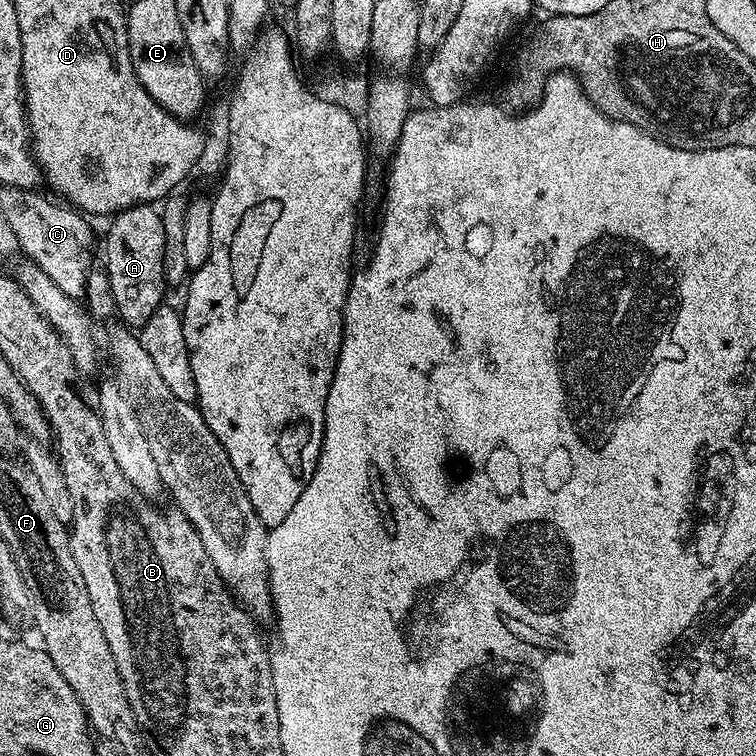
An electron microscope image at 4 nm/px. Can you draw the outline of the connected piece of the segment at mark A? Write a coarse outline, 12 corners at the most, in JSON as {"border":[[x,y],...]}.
{"border":[[155,203],[111,217],[104,260],[115,315],[139,330],[165,303]]}

